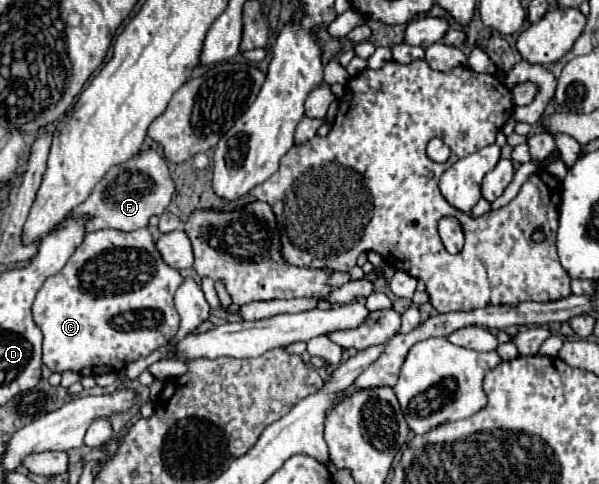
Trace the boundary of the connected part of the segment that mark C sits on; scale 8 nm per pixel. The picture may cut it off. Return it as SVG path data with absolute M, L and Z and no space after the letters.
M147 228L135 232L99 230L87 234L63 270L49 276L35 296L33 320L43 332L43 364L51 372L73 370L81 376L99 376L119 372L129 362L147 358L179 330L181 318L175 310L173 294L181 282L181 274L163 262Z

